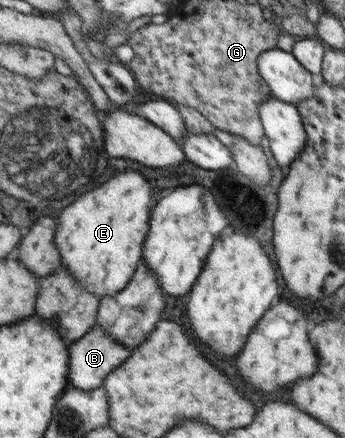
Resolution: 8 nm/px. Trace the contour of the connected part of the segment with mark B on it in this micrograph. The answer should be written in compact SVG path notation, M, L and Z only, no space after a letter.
M97 323L91 331L69 344L69 350L71 355L69 387L83 391L103 386L106 377L133 352L133 349L115 343Z

